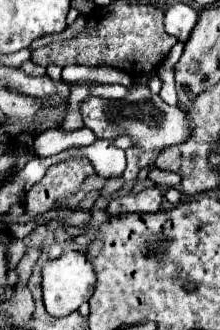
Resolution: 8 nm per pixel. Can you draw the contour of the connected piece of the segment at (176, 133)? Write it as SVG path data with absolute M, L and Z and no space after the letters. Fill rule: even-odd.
M133 85L123 99L91 97L81 105L81 115L85 127L89 127L97 135L97 139L115 139L119 135L129 135L135 147L143 151L181 145L193 133L191 119L185 115L185 111L181 111L179 107L169 107L159 95L151 93L149 87L141 85Z

